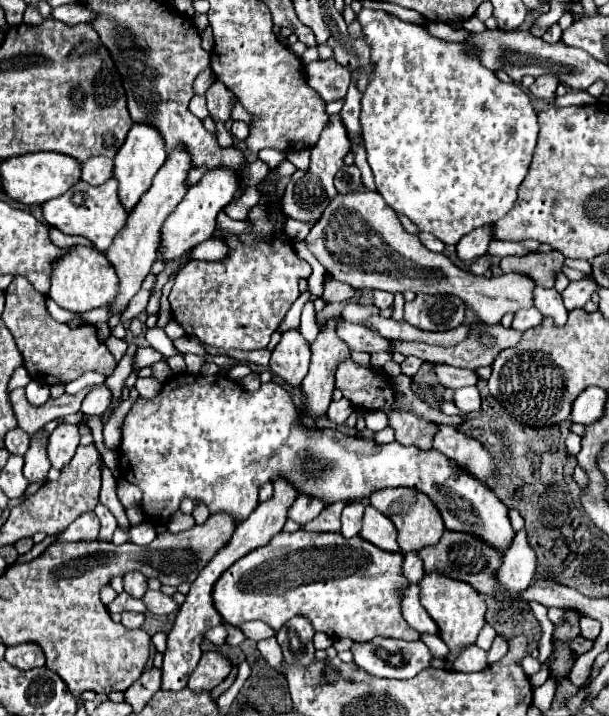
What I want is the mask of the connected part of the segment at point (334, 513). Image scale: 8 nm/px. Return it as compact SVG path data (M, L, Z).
M326 505L322 509L322 513L312 519L310 523L304 525L306 531L316 531L316 533L326 533L326 531L338 531L338 525L340 525L340 513L342 513L344 505Z

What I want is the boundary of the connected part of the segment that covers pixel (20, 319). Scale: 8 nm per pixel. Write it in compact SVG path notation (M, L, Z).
M14 277L10 287L6 289L6 307L2 313L2 321L16 339L16 345L24 357L24 367L38 383L66 385L86 371L96 371L108 377L116 369L116 359L108 351L108 347L98 341L96 327L68 327L66 323L54 321L46 309L46 297L38 293L24 277Z

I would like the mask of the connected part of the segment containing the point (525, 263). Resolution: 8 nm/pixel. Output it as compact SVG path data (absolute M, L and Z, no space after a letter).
M550 251L550 253L528 253L522 257L510 255L500 259L500 269L504 273L510 271L520 271L536 281L536 285L544 288L554 286L554 273L564 267L564 255L560 251Z

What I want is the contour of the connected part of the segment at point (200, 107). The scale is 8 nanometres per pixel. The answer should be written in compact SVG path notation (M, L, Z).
M194 95L190 100L189 109L199 119L206 119L210 115L205 96Z

